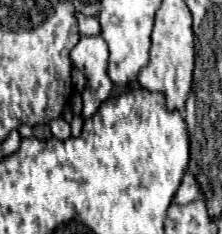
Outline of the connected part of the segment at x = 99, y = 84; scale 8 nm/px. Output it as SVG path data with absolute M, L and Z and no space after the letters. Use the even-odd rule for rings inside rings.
M90 36L90 38L80 38L80 42L72 50L72 62L78 70L86 74L86 88L82 92L84 108L82 116L90 118L100 102L108 100L112 92L112 80L108 78L108 46L100 36Z

